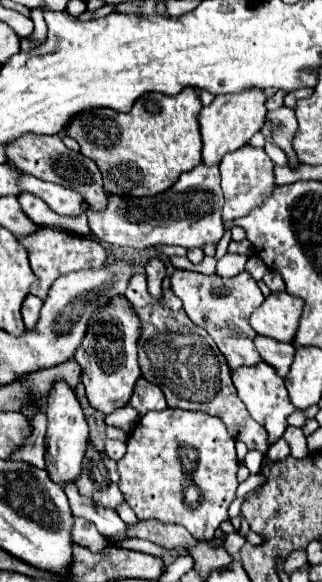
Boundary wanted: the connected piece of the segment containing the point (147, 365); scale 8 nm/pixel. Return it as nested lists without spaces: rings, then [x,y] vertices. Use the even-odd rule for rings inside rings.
[[[138,273],[130,279],[126,297],[144,321],[140,345],[148,351],[138,353],[142,377],[146,377],[164,391],[168,407],[206,411],[210,415],[216,415],[224,421],[228,433],[234,439],[244,441],[250,451],[256,449],[260,453],[268,453],[268,433],[264,433],[264,427],[260,423],[248,417],[248,411],[236,395],[234,383],[230,379],[226,357],[220,353],[218,345],[214,345],[208,333],[188,319],[182,309],[182,301],[178,301],[172,291],[166,291],[162,301],[152,299],[146,289],[144,273]]]

